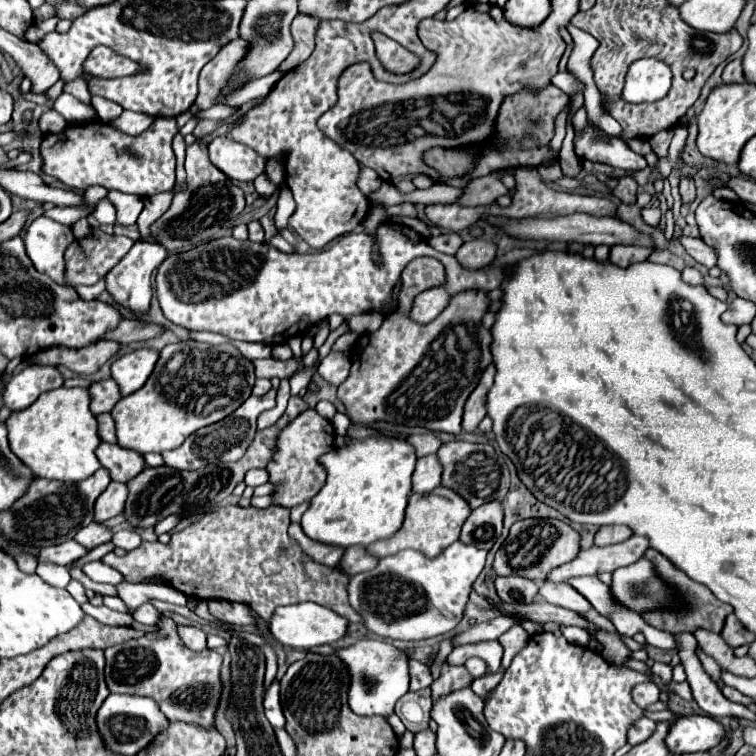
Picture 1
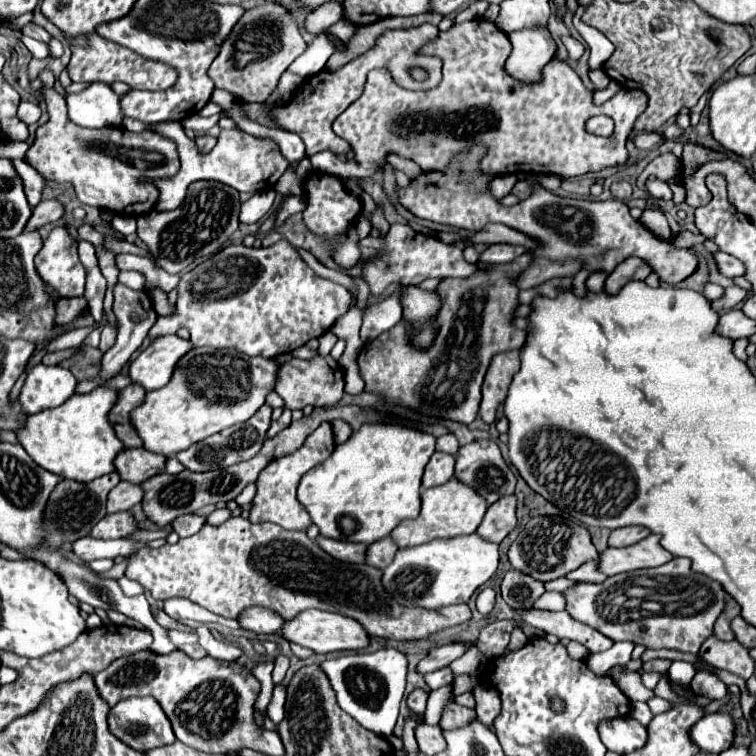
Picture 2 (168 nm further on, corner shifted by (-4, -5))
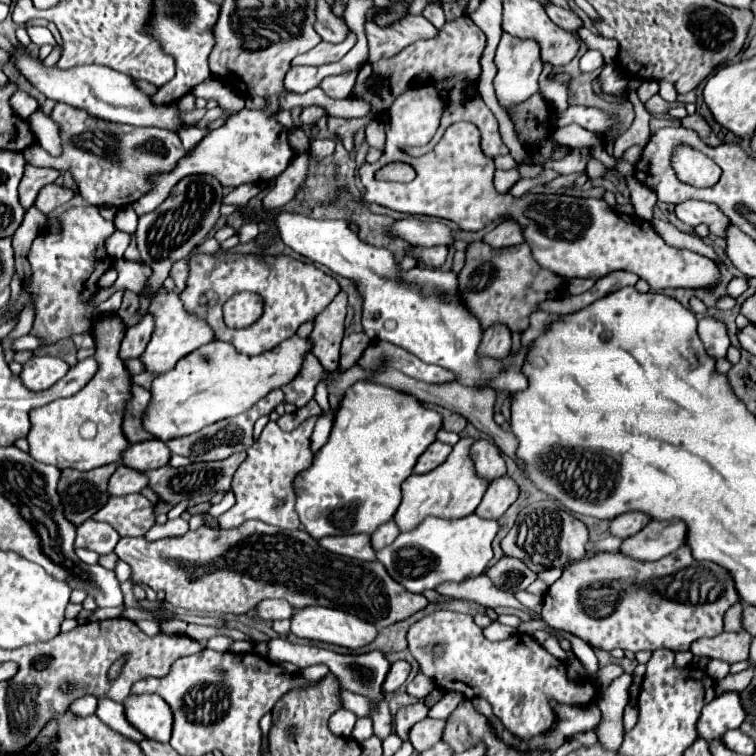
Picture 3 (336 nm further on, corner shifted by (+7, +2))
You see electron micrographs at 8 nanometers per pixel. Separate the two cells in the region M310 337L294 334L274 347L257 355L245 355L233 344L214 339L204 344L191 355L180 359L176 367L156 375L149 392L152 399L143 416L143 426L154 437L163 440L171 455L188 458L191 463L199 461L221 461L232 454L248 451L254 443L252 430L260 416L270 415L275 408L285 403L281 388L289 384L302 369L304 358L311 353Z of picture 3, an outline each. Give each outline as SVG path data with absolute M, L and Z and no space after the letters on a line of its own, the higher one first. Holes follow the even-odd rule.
M294 334L273 350L245 355L233 344L214 339L180 359L172 370L156 375L149 390L152 399L143 416L144 429L165 443L172 438L195 434L224 418L243 414L271 390L289 384L301 372L304 358L312 347L310 337Z
M281 389L271 390L263 398L263 400L258 401L258 403L243 414L238 416L224 418L224 420L219 420L219 422L214 422L205 428L202 428L199 432L195 434L188 434L188 436L181 436L172 438L165 442L168 445L168 449L171 455L179 455L188 458L191 463L197 463L199 461L221 461L232 454L236 454L242 451L248 451L254 443L252 438L252 430L254 429L254 424L260 416L270 415L272 411L279 405L285 403L284 393Z

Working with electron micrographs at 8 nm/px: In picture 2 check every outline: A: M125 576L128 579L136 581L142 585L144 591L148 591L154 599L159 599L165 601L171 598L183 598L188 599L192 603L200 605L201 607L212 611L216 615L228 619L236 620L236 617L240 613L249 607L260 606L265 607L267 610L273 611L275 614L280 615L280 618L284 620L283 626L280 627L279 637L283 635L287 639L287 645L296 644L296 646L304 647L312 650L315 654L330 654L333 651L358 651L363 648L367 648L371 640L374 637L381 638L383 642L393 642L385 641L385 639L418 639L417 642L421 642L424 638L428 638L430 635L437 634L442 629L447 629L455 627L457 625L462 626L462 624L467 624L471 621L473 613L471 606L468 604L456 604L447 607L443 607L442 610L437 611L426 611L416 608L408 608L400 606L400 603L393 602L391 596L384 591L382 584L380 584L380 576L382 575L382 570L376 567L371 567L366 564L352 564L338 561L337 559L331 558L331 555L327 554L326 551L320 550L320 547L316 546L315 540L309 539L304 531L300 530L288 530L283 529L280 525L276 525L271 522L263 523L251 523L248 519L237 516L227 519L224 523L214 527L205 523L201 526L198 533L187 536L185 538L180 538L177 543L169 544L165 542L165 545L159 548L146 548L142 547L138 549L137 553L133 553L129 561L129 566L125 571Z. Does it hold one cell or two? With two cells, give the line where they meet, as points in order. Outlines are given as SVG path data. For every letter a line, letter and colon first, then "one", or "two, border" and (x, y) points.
A: two, border (284, 620), (310, 607), (338, 612), (354, 618), (371, 639)

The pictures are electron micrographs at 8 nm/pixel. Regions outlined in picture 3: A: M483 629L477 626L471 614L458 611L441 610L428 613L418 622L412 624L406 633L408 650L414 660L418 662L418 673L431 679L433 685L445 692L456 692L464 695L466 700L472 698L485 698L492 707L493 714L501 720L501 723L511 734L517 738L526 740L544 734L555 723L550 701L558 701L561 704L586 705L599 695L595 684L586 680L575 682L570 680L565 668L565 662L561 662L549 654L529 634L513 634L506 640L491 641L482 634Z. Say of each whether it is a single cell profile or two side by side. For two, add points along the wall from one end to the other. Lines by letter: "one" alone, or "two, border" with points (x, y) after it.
A: one

